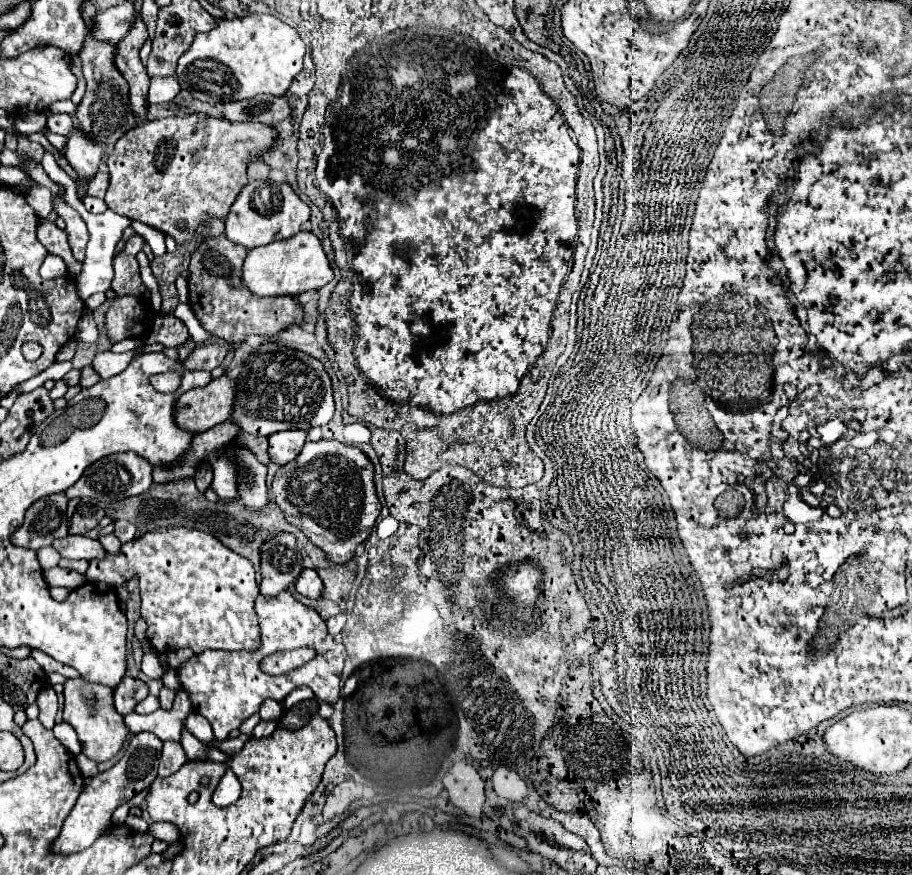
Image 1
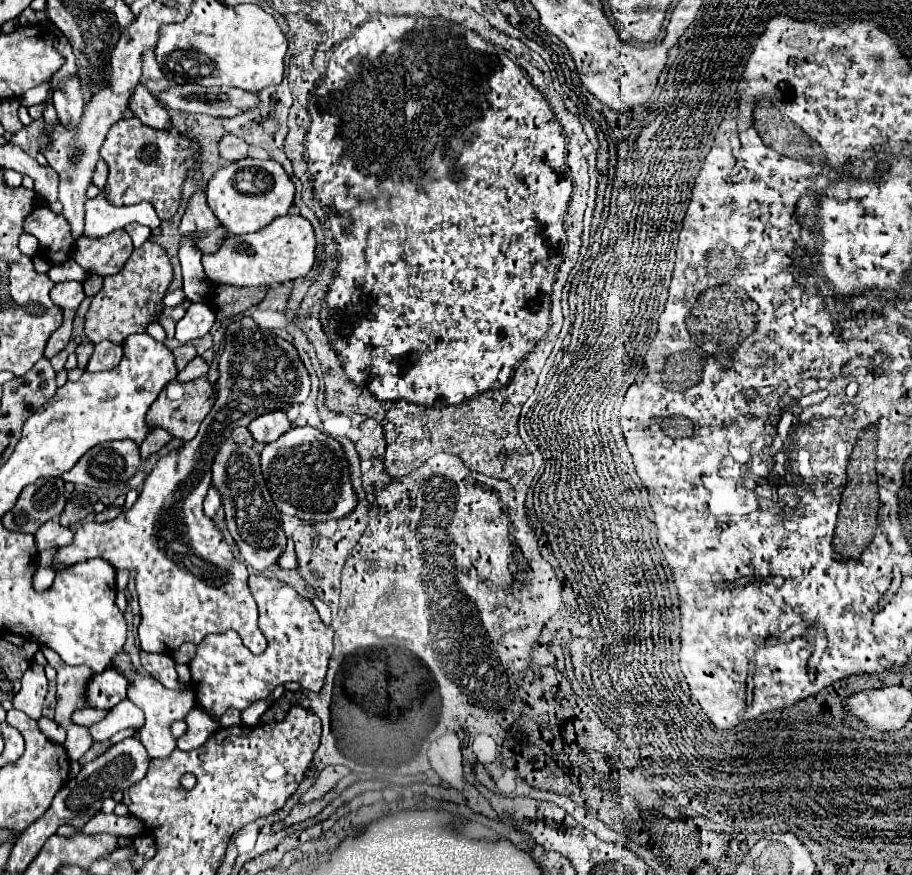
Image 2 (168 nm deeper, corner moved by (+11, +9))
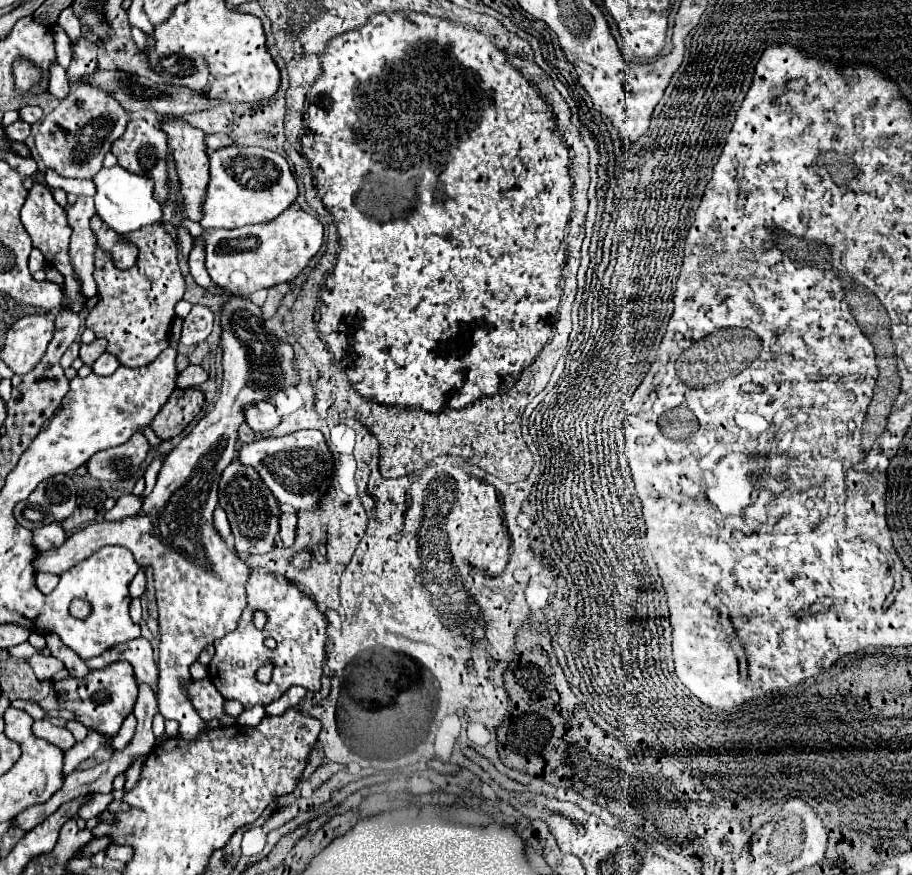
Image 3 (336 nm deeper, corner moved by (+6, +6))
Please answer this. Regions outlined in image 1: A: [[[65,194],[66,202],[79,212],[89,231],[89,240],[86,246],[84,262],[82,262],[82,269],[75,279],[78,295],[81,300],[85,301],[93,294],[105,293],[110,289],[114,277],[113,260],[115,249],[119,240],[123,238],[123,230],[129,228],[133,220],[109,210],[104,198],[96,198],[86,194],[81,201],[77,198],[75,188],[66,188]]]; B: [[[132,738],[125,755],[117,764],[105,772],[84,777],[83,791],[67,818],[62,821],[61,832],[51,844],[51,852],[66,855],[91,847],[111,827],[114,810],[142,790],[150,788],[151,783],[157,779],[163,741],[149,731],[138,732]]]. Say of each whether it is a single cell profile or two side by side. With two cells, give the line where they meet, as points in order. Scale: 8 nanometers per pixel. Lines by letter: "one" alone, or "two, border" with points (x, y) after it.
A: two, border (82, 200), (83, 205), (91, 212), (101, 213), (108, 209)
B: one

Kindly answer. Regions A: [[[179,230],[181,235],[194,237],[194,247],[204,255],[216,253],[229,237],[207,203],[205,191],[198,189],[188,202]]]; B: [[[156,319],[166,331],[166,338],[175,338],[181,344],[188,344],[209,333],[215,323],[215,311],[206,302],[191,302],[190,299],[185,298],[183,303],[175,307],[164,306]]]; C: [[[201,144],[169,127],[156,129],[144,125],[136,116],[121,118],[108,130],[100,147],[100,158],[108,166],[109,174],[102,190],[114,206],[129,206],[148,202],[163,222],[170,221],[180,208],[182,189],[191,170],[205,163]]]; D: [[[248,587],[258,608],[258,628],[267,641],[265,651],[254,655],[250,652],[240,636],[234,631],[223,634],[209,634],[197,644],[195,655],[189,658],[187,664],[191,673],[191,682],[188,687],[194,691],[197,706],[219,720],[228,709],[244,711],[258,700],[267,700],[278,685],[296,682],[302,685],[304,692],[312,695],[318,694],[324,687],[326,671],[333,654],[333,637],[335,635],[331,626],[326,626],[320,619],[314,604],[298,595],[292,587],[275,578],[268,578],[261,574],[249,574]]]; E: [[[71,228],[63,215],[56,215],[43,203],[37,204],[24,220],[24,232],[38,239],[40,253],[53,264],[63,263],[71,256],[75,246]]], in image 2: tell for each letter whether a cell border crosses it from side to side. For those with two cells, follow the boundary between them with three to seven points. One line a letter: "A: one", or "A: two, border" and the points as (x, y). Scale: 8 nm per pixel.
A: one
B: two, border (191, 302), (183, 315), (175, 323), (174, 337)
C: one
D: one
E: one

